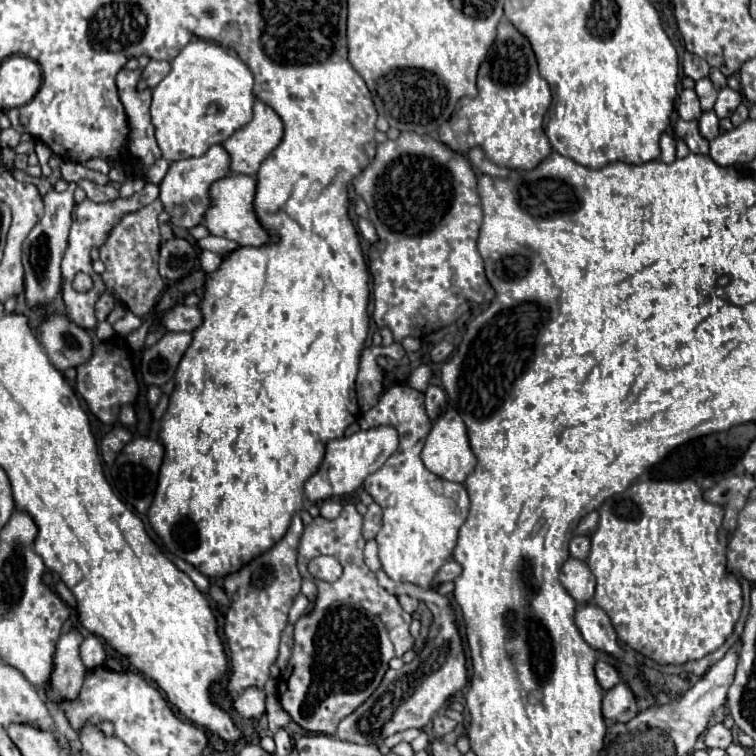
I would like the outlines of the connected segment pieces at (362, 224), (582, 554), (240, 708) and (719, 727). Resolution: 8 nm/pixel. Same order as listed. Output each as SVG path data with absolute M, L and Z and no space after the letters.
M360 218L360 222L358 222L358 230L360 230L360 234L370 242L370 244L376 244L378 242L378 234L376 234L376 228L368 222L368 220L364 220L364 218Z
M574 536L570 542L570 556L576 560L586 560L590 554L590 538L588 536Z
M248 688L234 700L234 710L242 718L260 718L266 712L266 696L260 688Z
M712 724L708 728L704 742L708 748L728 748L734 742L734 736L732 736L732 730L726 728L724 724Z

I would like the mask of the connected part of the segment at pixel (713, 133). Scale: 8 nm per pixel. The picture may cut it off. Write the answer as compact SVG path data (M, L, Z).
M710 110L710 112L702 112L700 120L698 120L698 128L700 128L700 134L706 138L706 140L714 140L718 134L720 134L720 128L718 128L718 118L716 114Z

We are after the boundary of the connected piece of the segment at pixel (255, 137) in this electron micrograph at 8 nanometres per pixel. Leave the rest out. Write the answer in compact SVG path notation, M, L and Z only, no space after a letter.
M254 102L254 118L236 130L222 146L230 156L230 172L254 176L260 162L280 144L284 126L280 116L264 102Z

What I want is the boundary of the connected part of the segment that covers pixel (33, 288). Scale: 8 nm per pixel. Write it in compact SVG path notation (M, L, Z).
M70 182L66 192L56 192L50 190L44 196L44 216L42 220L32 228L32 232L28 234L26 242L24 242L24 250L22 250L22 264L24 264L24 286L26 286L26 302L30 306L38 306L38 304L46 304L52 302L54 296L60 290L60 262L62 262L62 254L66 250L66 240L68 240L68 230L70 230L70 222L72 222L72 208L74 208L74 190L76 184Z

